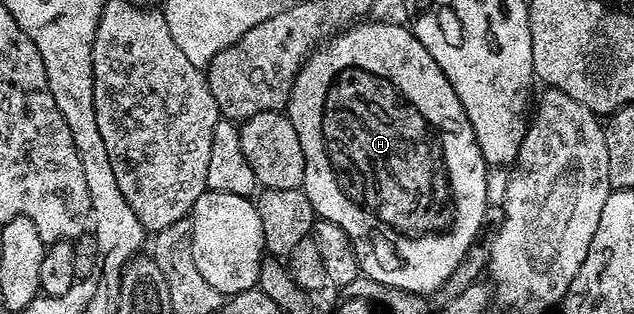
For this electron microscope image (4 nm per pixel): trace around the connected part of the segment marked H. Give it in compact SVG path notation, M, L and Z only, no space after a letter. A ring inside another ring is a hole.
M364 19L335 34L327 43L321 44L298 71L286 112L298 131L298 143L302 143L304 194L310 199L312 210L319 220L338 223L338 227L346 231L360 264L361 274L391 289L401 289L404 293L417 295L429 295L428 293L434 292L439 285L446 284L448 276L459 267L460 261L468 253L468 248L475 243L476 236L484 225L484 212L489 212L486 183L490 167L484 162L476 136L470 127L470 119L466 119L466 111L458 95L454 95L450 79L446 79L442 67L434 63L430 51L426 51L426 47L418 43L411 28L395 21Z

